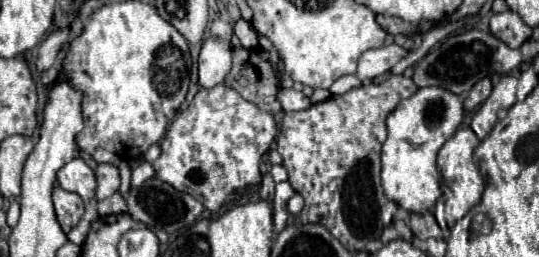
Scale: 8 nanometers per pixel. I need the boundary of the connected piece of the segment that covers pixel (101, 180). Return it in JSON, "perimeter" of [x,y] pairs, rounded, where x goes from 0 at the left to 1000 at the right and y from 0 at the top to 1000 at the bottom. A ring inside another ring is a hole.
{"perimeter":[[[187,634],[176,658],[180,681],[180,774],[206,767],[221,735],[221,658],[202,634]]]}

